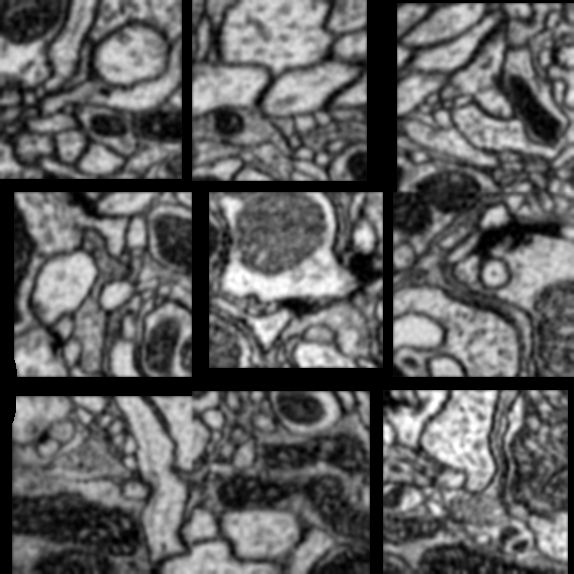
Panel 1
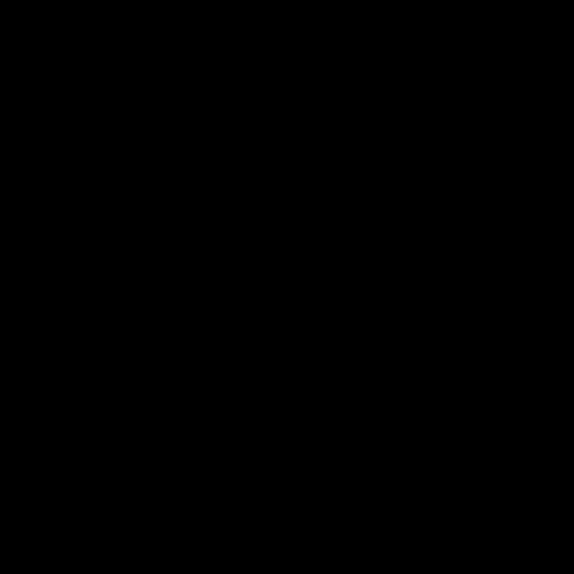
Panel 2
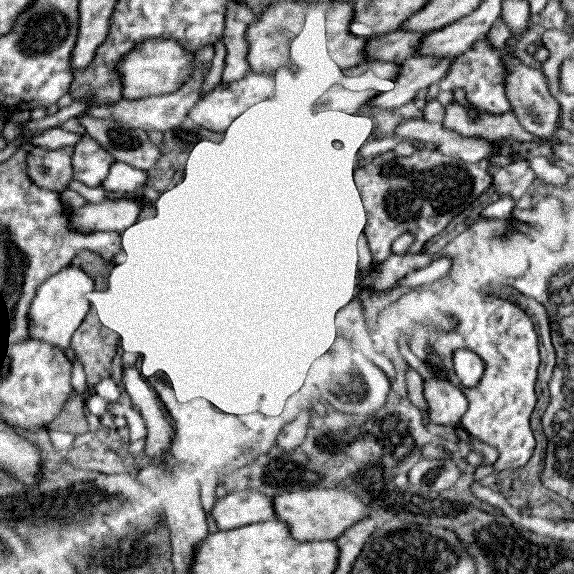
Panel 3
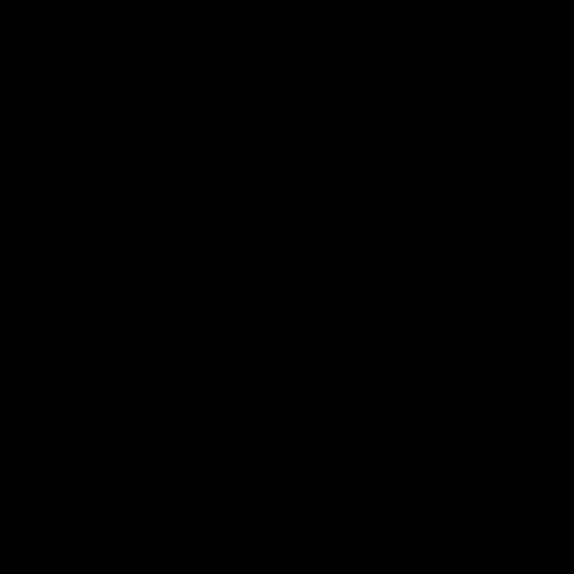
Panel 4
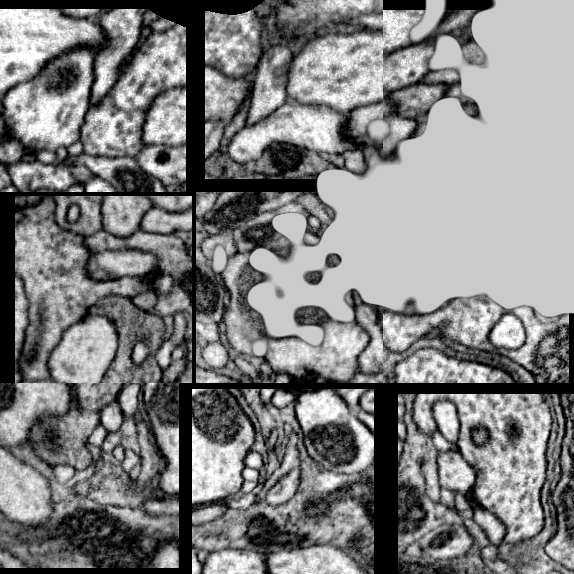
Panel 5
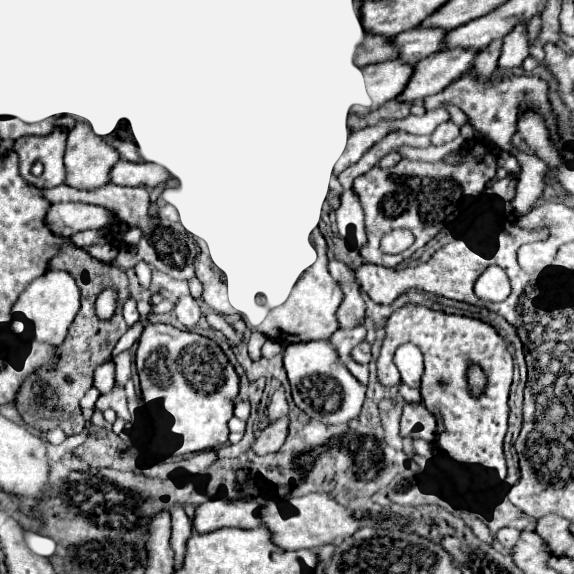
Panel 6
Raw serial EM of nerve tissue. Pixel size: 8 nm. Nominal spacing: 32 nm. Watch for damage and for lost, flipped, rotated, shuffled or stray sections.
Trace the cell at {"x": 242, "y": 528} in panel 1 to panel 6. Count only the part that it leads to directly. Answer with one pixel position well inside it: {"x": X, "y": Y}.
{"x": 313, "y": 521}

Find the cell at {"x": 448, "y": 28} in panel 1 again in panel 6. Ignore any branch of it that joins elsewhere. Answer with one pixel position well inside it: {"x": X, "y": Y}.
{"x": 474, "y": 2}

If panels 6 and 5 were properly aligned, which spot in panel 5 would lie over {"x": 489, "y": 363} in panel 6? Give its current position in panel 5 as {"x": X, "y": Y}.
{"x": 526, "y": 416}

